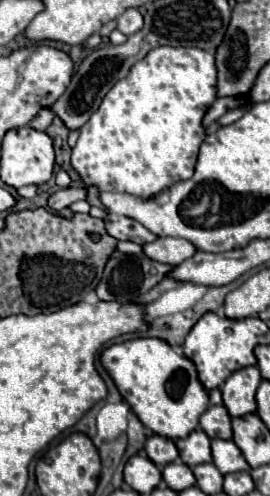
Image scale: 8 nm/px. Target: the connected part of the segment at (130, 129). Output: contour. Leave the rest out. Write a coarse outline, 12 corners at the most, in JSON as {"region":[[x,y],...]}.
{"region":[[156,47],[82,125],[84,185],[192,177],[212,53]]}

